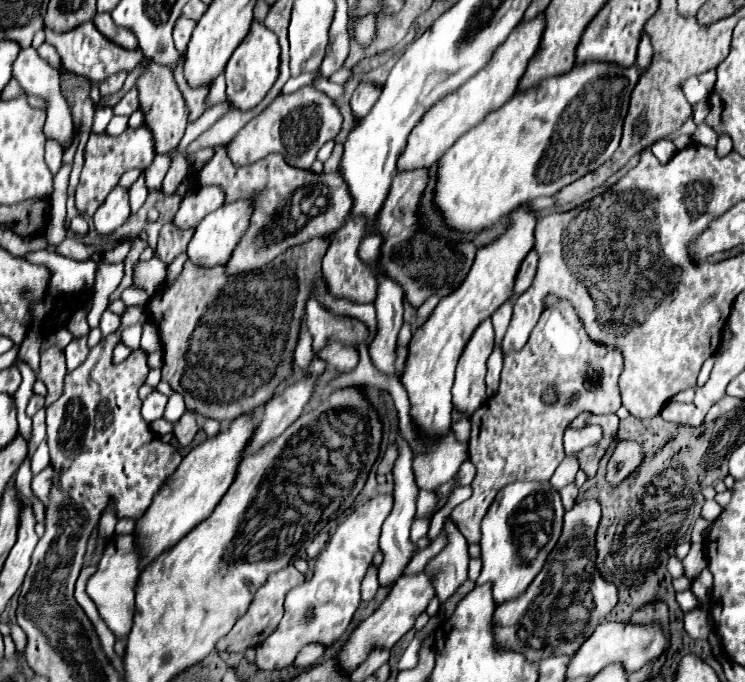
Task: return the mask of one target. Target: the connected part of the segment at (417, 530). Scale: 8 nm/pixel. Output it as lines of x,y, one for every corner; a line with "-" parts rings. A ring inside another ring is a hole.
418,518
412,522
412,528
410,528
410,534
412,534
412,540
420,540
428,534
428,526
430,526
430,520
428,518

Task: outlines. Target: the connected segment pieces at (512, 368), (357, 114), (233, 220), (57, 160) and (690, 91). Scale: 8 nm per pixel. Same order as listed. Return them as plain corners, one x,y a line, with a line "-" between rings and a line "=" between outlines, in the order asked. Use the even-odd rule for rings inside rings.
558,300
542,312
528,344
504,356
498,392
471,417
468,458
478,472
472,480
472,496
456,506
450,516
468,544
480,540
480,522
502,486
518,480
552,478
564,458
564,430
580,412
588,410
594,414
596,410
596,414
612,414
622,406
618,388
622,368
622,352
616,346
594,342
584,332
584,324
580,324
580,316
576,316
568,300
-
546,386
556,386
558,402
542,402
540,396
-
574,394
578,394
576,402
572,402
=
360,84
354,90
352,100
350,100
350,110
352,110
354,122
356,120
362,120
372,110
372,106
378,100
378,96
380,96
380,88
378,86
372,86
372,84
=
238,200
232,204
224,204
218,210
214,210
212,214
208,214
196,226
196,234
194,234
192,242
188,244
188,258
196,266
204,266
204,268
226,264
232,256
232,250
236,248
236,244
242,240
244,232
248,230
252,208
254,208
254,200
=
47,139
45,144
45,162
50,171
55,175
62,165
63,149
54,139
=
708,70
704,74
698,74
698,76
692,76
688,78
684,84
682,84
682,90
686,94
686,100
690,104
696,104
698,100
706,100
714,88
714,82
716,82
716,70

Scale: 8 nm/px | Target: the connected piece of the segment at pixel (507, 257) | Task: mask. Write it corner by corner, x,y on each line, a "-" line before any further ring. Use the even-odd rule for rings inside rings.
524,204
524,208
516,208
510,216
510,226
502,236
494,242
480,246
476,260
472,264
470,274
460,284
456,292
438,302
432,316
424,326
420,326
410,344
410,356
406,362
406,370
402,376
402,384
410,396
412,418
428,436
442,436
450,430
450,414
452,414
452,384
454,384
454,368
464,350
464,344
470,340
474,328
490,318
496,308
514,298
514,280
516,272
524,260
524,256
534,248
534,226
538,218
534,210

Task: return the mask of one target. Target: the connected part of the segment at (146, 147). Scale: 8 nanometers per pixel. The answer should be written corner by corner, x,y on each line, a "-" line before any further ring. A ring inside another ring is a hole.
126,128
120,136
112,138
108,134
92,134
88,144
86,144
86,164
80,176
80,184
76,190
76,208
82,216
90,218
100,204
106,200
106,196
110,194
110,190
118,184
120,176
130,170
130,168
148,168
154,160
154,142
152,142
152,134
148,128

